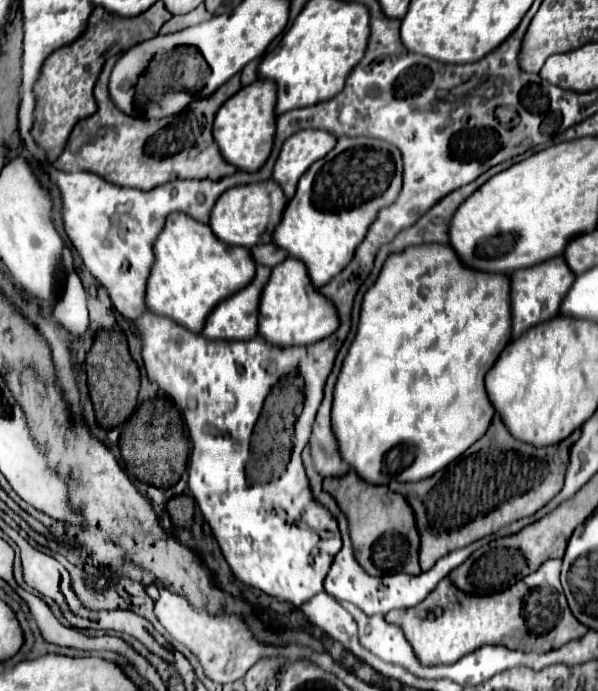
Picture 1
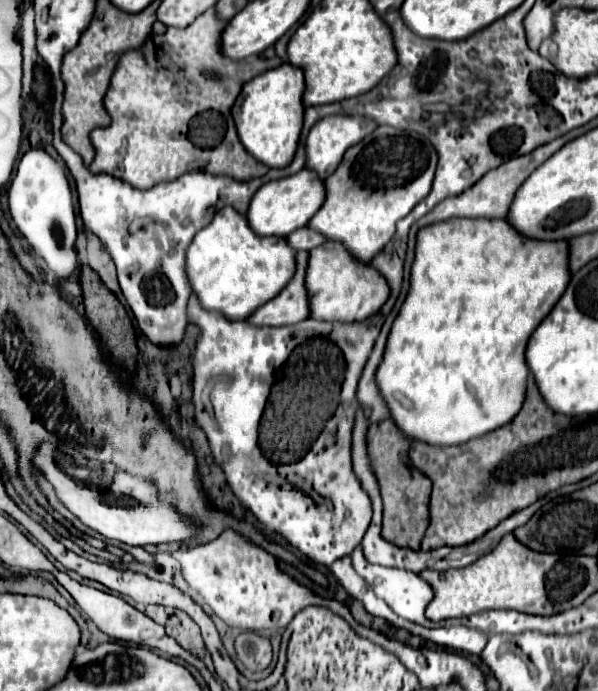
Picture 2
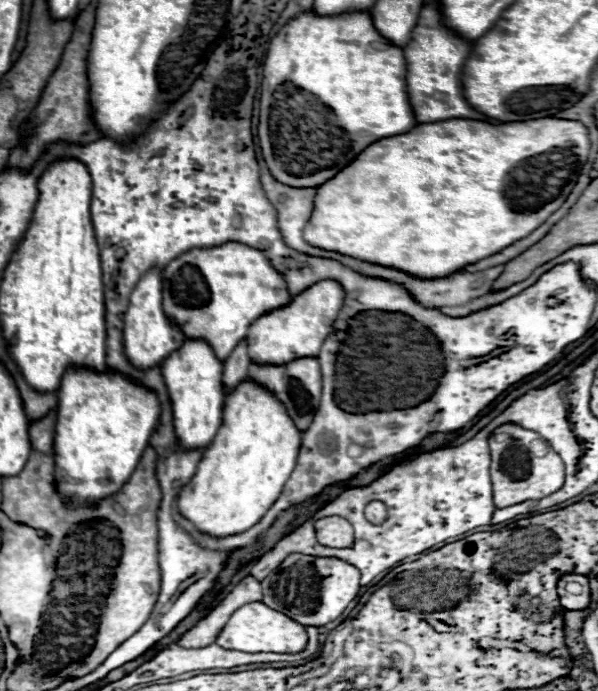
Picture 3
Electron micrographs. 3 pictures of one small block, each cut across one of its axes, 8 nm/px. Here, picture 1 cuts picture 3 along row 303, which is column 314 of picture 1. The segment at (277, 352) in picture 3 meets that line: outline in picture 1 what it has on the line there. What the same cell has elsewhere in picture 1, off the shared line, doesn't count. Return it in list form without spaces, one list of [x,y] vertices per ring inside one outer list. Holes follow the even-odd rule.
[[[286,258],[278,266],[272,268],[272,274],[260,296],[260,316],[258,316],[258,334],[274,344],[274,346],[308,346],[326,336],[330,336],[338,328],[336,310],[318,290],[308,284],[308,276],[304,276],[304,264],[296,264],[296,260]]]

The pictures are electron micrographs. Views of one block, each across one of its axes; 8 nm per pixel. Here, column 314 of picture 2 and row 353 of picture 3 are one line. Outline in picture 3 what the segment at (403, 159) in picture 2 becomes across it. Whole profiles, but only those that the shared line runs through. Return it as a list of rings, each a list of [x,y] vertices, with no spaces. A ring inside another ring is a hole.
[[[228,242],[218,248],[194,248],[174,258],[164,270],[164,314],[180,326],[186,338],[204,340],[210,344],[218,360],[226,360],[240,340],[246,338],[248,328],[266,312],[286,306],[292,298],[288,294],[284,278],[270,268],[268,260],[260,250],[248,248],[246,244]]]

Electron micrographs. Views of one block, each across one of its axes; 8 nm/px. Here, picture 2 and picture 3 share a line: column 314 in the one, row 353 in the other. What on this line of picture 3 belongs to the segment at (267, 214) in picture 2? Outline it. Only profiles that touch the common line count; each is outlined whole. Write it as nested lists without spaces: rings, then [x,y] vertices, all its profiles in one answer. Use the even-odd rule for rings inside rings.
[[[188,340],[182,348],[162,364],[162,376],[172,402],[172,416],[178,444],[184,450],[204,450],[212,444],[220,424],[224,408],[222,390],[222,362],[202,340]]]

